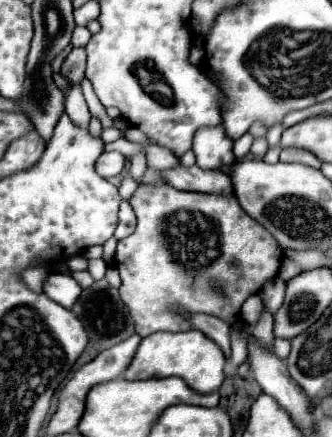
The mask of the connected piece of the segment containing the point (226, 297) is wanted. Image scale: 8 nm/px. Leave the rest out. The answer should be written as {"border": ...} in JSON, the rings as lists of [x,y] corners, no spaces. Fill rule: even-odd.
{"border":[[[142,184],[130,198],[130,205],[138,224],[134,234],[118,242],[114,262],[122,278],[120,298],[128,304],[142,338],[162,330],[190,330],[184,316],[168,310],[172,304],[180,304],[186,312],[214,314],[230,322],[248,294],[258,292],[266,280],[278,274],[282,248],[262,224],[240,208],[234,194],[182,192],[166,184]],[[192,214],[200,214],[202,220],[194,220]],[[170,218],[172,234],[166,234]]]}

